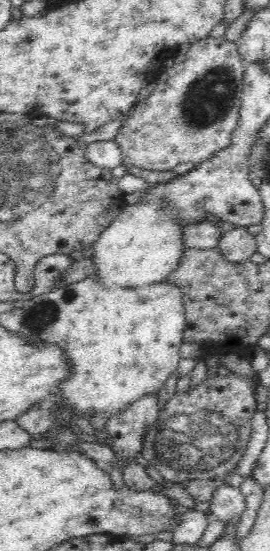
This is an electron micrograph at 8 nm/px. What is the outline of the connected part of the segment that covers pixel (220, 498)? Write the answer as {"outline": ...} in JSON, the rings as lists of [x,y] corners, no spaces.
{"outline":[[[220,483],[212,493],[209,509],[222,522],[235,523],[238,526],[246,509],[246,500],[239,488]]]}

